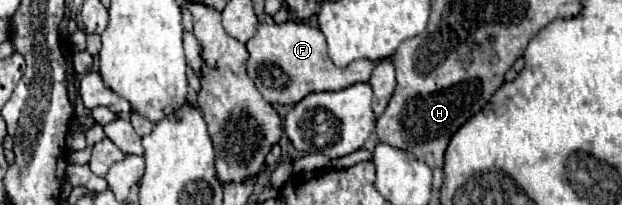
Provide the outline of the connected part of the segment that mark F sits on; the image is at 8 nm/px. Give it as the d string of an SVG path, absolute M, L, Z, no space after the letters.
M261 23L259 33L247 41L247 73L255 81L257 89L271 105L295 105L309 93L317 91L341 91L353 83L369 81L373 67L379 61L353 61L349 67L339 69L327 57L325 35L309 27L307 23Z

